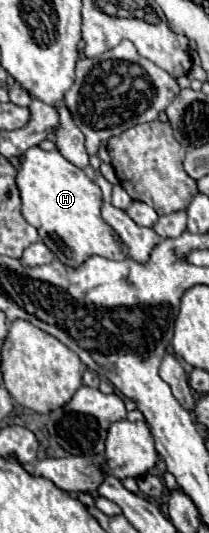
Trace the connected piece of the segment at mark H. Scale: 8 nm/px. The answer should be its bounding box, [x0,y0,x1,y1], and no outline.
[17,146,129,268]

